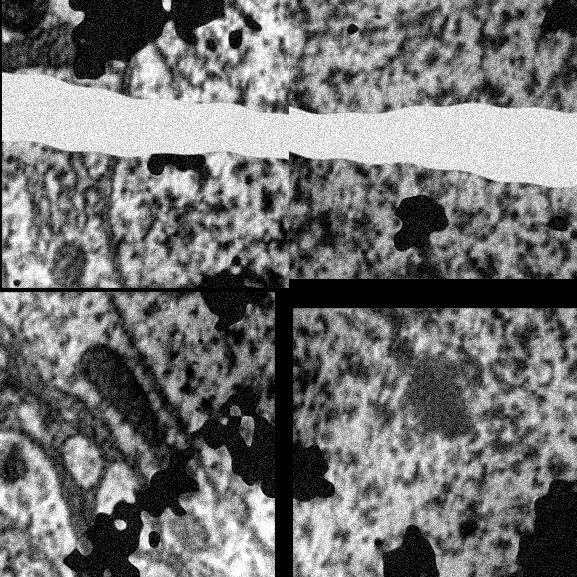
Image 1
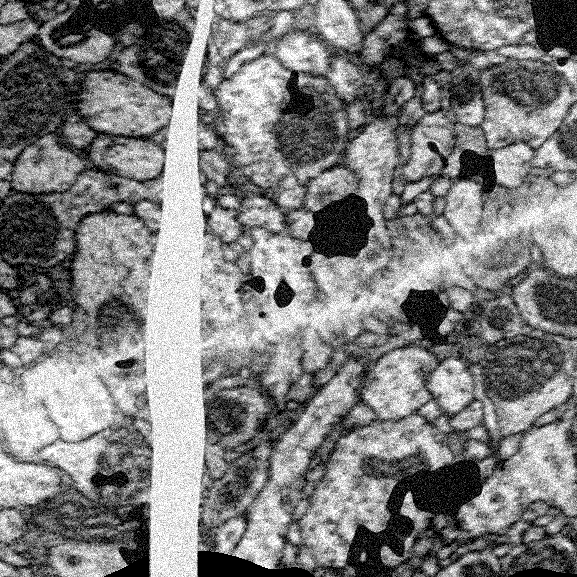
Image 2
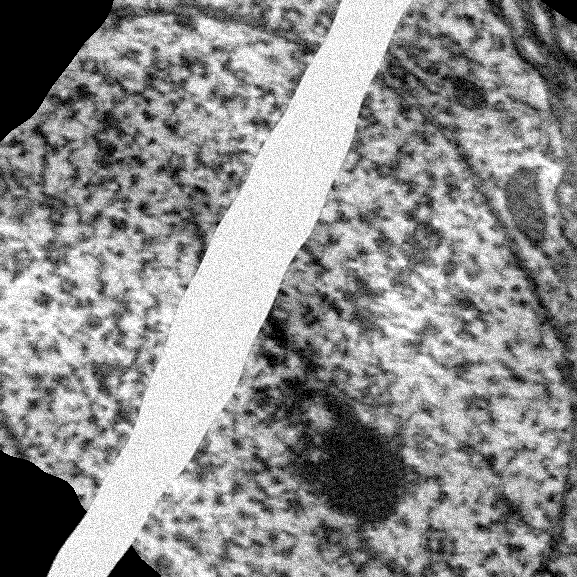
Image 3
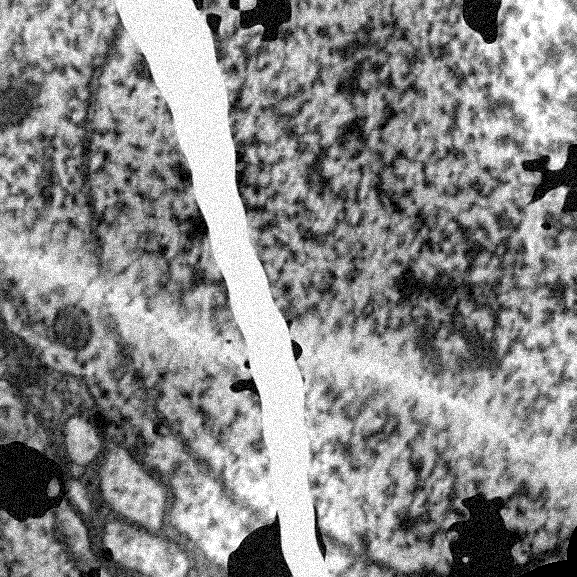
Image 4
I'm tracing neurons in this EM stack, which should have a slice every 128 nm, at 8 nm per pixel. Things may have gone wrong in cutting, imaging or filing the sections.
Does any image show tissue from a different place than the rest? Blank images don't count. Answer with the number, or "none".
2

